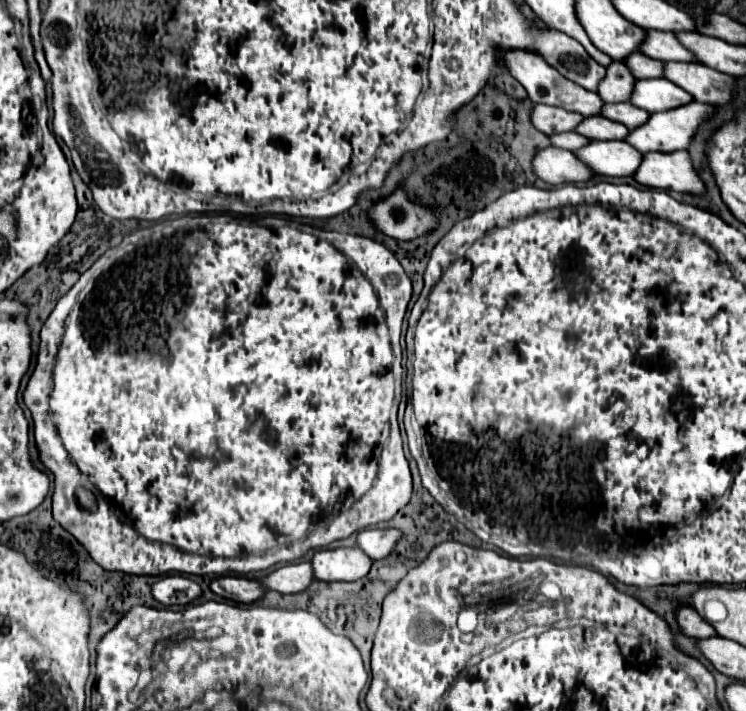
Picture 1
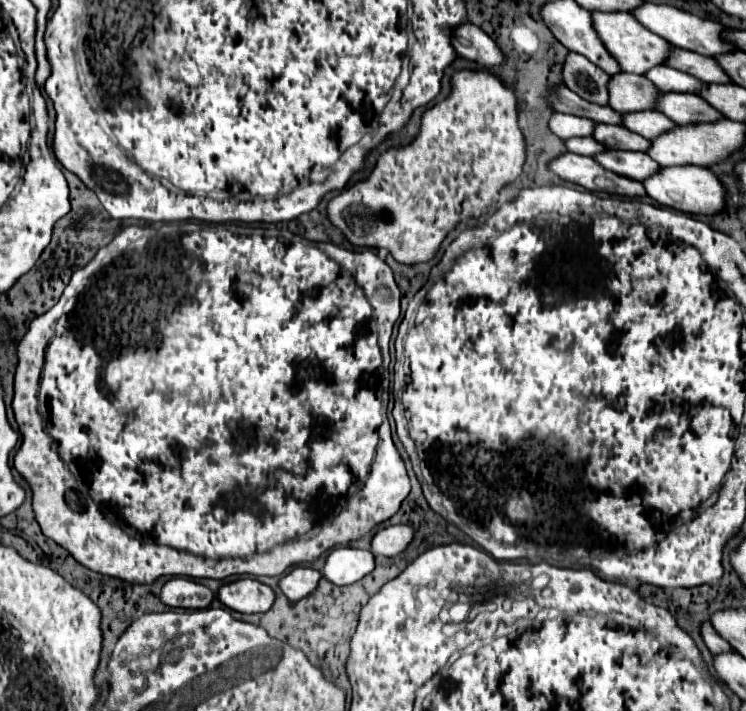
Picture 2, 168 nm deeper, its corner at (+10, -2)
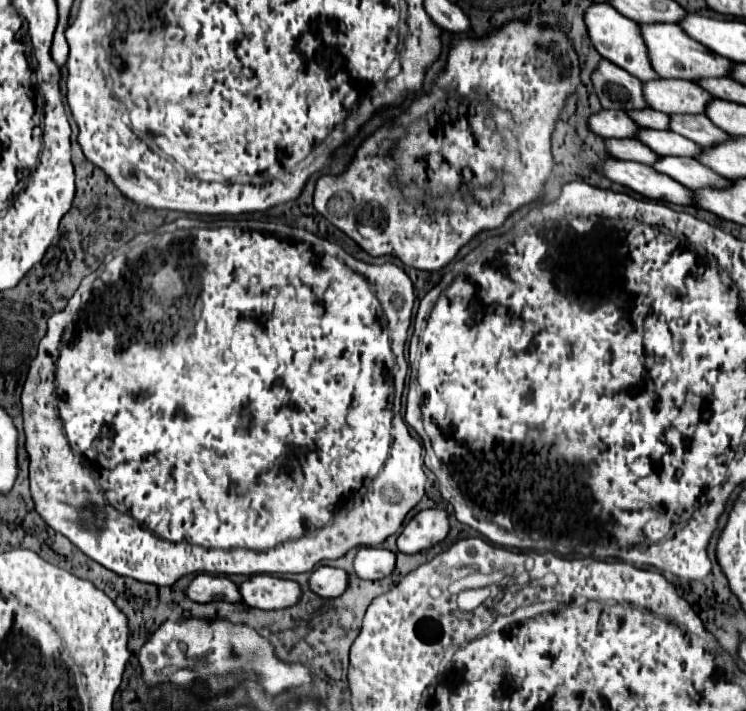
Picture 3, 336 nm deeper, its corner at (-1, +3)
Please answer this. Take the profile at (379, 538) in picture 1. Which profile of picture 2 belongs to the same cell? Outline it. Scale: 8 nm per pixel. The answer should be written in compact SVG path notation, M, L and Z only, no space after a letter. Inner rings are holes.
M388 526L378 530L370 540L372 554L380 556L396 556L400 554L412 540L412 528L410 526Z

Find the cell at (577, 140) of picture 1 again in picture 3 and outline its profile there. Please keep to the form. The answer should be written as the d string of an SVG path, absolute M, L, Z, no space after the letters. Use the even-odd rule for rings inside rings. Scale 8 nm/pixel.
M607 139L605 145L607 145L607 151L615 159L635 161L635 163L643 163L643 165L651 165L651 163L655 163L655 159L659 159L659 155L655 155L655 151L651 151L645 143L639 143L637 139Z

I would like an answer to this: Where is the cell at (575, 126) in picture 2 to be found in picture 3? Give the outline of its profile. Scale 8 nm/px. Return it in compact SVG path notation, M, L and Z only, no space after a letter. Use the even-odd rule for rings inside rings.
M599 111L589 119L589 127L605 139L627 139L635 137L635 131L641 127L625 111Z

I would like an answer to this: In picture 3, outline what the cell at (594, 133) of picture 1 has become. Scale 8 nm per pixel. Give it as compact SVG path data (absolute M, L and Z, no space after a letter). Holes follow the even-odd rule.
M641 129L637 135L639 141L649 145L657 155L671 155L671 157L695 157L699 151L697 143L691 143L687 137L673 133L673 131L655 131L655 129Z

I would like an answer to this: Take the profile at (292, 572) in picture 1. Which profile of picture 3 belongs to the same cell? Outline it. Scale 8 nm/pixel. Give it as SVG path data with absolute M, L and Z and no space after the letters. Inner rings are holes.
M319 567L317 571L311 573L309 585L319 597L329 597L335 599L339 597L349 583L349 575L343 569L335 567Z

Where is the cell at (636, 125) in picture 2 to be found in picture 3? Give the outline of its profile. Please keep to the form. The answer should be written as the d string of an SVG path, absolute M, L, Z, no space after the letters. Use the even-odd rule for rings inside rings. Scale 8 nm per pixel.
M671 115L671 131L707 147L707 143L719 143L729 133L715 127L707 115Z

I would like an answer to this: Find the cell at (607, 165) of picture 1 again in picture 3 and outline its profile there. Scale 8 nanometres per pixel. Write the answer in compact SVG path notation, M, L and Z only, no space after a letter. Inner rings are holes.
M661 157L653 165L653 169L669 175L671 179L689 187L691 191L697 191L699 187L721 187L721 185L727 187L725 177L715 175L713 171L707 171L703 163L695 163L695 159L689 159L689 157Z

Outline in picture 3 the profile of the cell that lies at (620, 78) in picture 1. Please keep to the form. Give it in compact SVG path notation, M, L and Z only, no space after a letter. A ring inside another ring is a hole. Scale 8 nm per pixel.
M657 79L643 83L643 93L653 109L663 111L667 115L679 113L699 115L707 109L707 103L715 99L709 91L699 87L697 83L679 79Z

